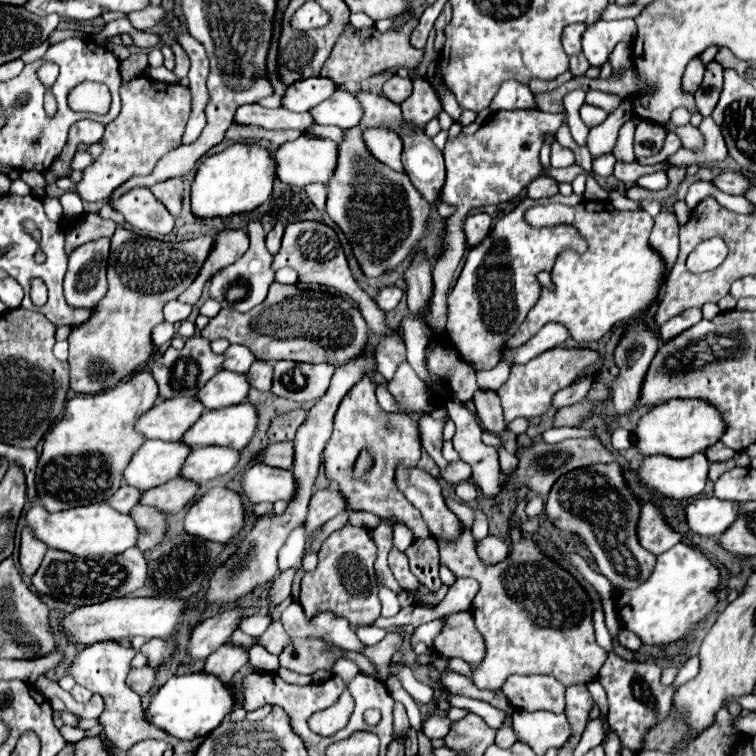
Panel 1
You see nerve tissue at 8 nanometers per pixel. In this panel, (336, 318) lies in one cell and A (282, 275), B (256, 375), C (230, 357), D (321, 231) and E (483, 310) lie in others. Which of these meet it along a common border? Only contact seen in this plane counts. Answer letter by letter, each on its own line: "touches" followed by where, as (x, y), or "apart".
A: touches (286, 283)
B: touches (264, 360)
C: touches (246, 347)
D: touches (342, 296)
E: apart

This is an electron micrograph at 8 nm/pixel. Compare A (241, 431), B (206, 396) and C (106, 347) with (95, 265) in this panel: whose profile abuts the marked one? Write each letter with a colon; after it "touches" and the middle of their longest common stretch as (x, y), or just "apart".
A: apart
B: apart
C: touches (106, 274)

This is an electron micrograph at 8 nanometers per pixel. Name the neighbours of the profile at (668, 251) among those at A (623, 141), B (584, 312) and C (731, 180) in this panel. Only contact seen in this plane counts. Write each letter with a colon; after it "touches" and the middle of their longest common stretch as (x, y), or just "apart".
A: apart
B: touches (653, 248)
C: apart

